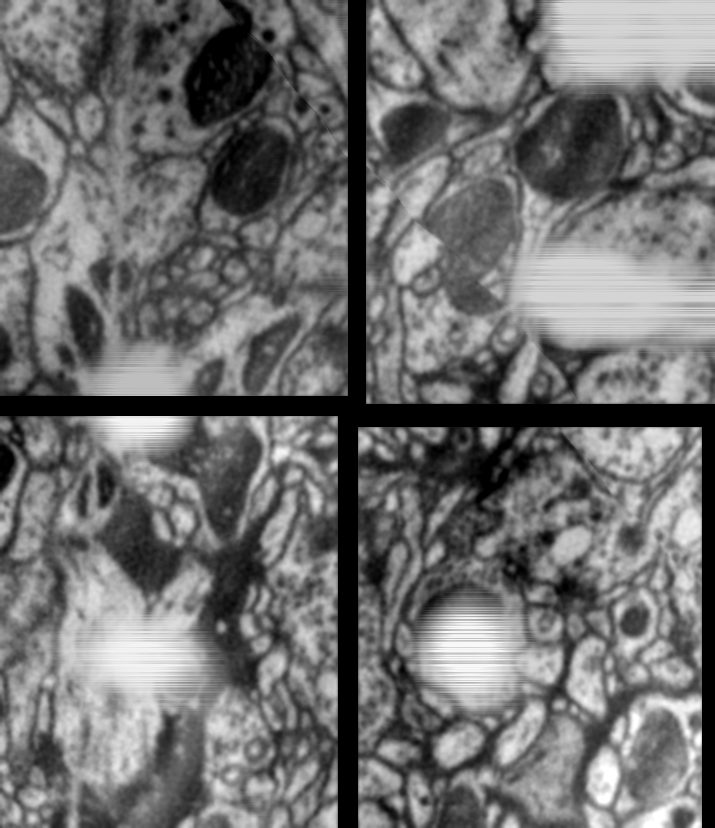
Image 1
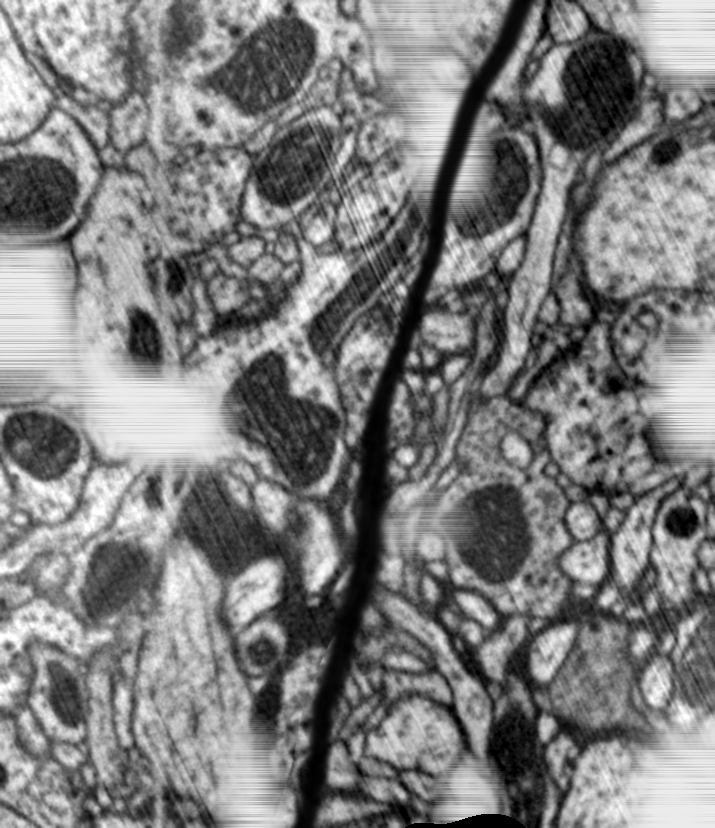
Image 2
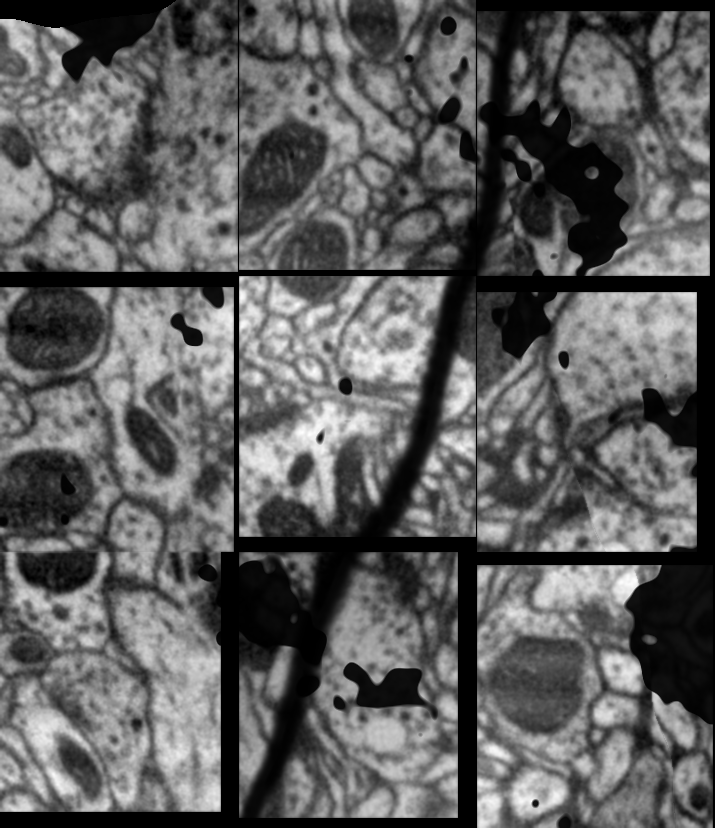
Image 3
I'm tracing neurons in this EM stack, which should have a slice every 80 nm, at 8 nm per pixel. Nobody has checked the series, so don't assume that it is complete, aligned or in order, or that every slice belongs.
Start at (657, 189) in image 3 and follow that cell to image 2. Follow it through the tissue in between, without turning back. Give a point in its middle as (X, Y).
(650, 120)

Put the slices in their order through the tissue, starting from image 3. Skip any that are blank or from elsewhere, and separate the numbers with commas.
3, 1, 2

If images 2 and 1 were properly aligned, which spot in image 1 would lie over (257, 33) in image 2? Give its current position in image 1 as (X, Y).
(217, 43)

